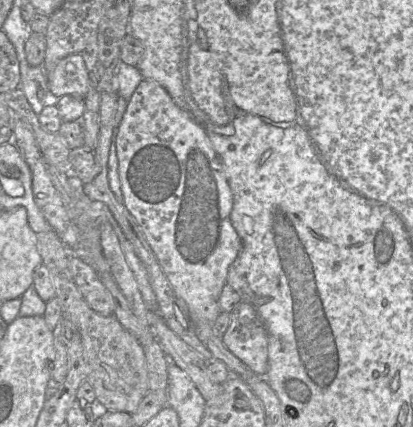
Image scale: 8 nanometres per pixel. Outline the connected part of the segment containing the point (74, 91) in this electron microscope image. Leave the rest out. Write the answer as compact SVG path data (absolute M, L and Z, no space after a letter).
M81 54L69 55L47 74L48 89L54 97L65 95L84 99L91 84L91 73Z

